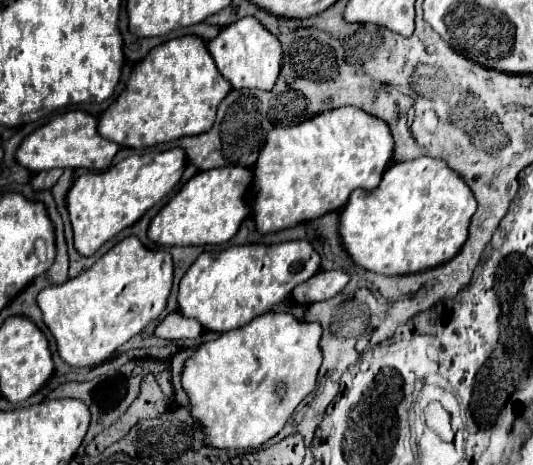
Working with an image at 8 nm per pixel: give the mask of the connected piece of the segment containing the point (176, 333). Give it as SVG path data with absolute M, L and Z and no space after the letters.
M180 313L166 315L154 329L154 335L160 339L196 339L200 333L200 323L196 319L186 319Z

